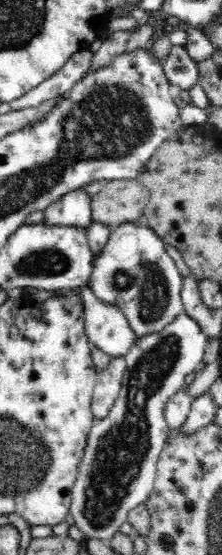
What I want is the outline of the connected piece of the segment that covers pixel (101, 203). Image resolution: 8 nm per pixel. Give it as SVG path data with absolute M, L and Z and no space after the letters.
M115 179L104 183L90 205L93 220L111 228L144 217L149 202L149 189L137 179Z

